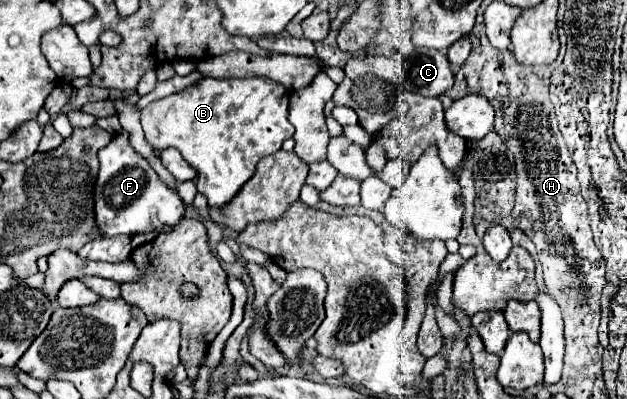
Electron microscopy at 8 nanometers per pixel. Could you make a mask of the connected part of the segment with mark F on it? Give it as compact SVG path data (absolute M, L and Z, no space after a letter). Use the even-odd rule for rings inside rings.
M127 131L113 135L111 143L99 151L99 177L95 185L95 219L105 237L113 235L139 235L159 229L161 225L177 225L183 219L185 205L181 197L167 187L149 163L135 153L129 143Z

